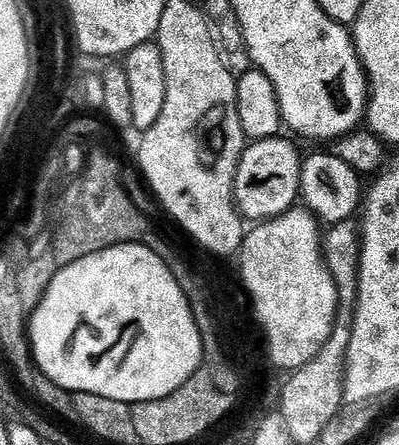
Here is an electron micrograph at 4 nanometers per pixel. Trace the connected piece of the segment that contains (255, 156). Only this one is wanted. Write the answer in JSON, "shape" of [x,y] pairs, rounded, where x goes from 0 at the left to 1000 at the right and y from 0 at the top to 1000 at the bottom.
{"shape":[[[707,310],[639,312],[602,353],[586,409],[586,454],[594,456],[609,494],[689,492],[749,454],[762,348],[754,348],[722,315]]]}

